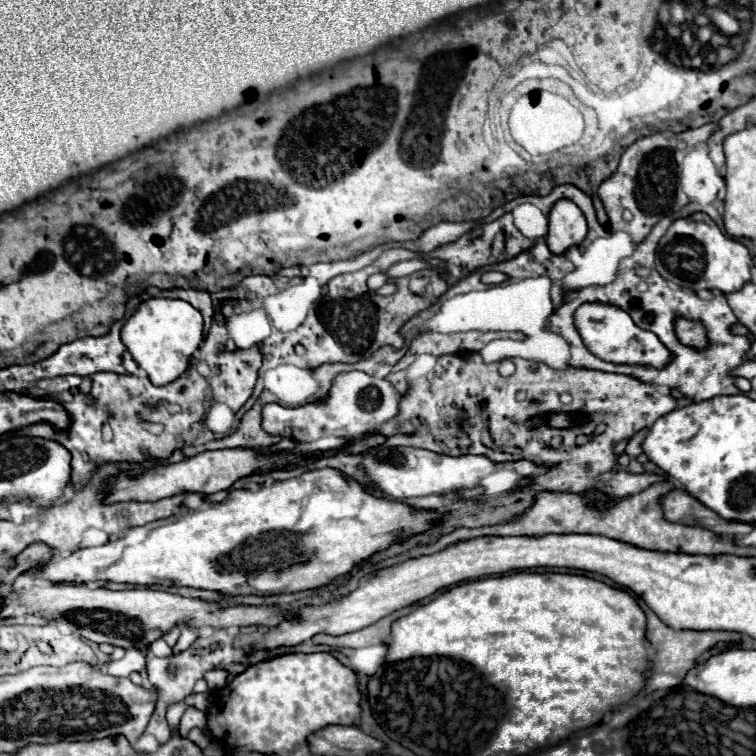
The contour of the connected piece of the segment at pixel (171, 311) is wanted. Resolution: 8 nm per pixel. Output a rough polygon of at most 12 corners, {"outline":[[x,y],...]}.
{"outline":[[148,299],[122,341],[154,385],[186,373],[202,315]]}

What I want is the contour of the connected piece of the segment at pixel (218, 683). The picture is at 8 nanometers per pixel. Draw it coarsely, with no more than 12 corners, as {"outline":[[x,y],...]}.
{"outline":[[212,669],[204,675],[208,687],[222,689],[226,685],[226,671]]}

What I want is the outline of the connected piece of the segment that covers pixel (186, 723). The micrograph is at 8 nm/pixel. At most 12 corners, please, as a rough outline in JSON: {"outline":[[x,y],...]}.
{"outline":[[190,707],[179,724],[179,733],[186,738],[194,727],[206,727],[206,715]]}

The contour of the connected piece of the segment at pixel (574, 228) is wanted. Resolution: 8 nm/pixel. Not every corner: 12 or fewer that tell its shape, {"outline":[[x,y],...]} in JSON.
{"outline":[[560,199],[548,215],[546,243],[554,255],[586,239],[584,213]]}

